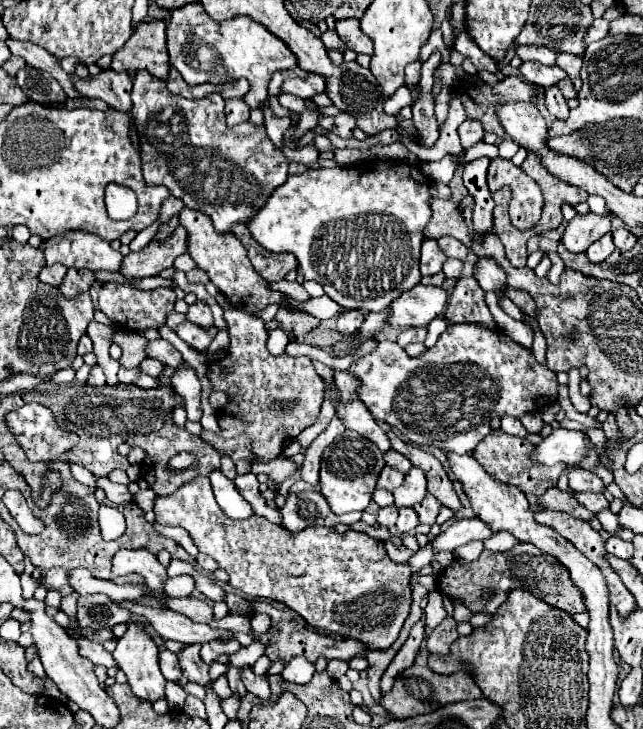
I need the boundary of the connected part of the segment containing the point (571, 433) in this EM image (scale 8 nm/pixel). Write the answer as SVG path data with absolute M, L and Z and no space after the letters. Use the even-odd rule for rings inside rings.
M553 430L547 438L543 438L535 450L529 454L531 462L553 466L553 464L577 464L587 454L585 434L575 430Z

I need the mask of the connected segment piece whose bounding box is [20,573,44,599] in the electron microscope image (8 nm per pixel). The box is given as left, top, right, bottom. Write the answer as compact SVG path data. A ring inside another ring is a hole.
M23 573L20 576L22 593L24 598L31 598L34 595L35 589L43 583L43 578L34 580L29 573Z

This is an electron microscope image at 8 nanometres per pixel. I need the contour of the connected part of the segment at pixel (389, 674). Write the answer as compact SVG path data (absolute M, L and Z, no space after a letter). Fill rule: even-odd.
M419 620L413 628L411 628L411 634L407 638L407 642L401 646L401 650L397 652L397 656L391 660L389 668L385 670L383 678L381 678L381 694L387 694L391 688L393 688L393 682L395 678L407 670L409 666L413 666L415 662L415 656L419 654L419 648L425 640L425 620Z

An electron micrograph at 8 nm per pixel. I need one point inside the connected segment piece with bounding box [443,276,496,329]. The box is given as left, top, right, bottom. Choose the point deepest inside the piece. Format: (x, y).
(466, 305)

